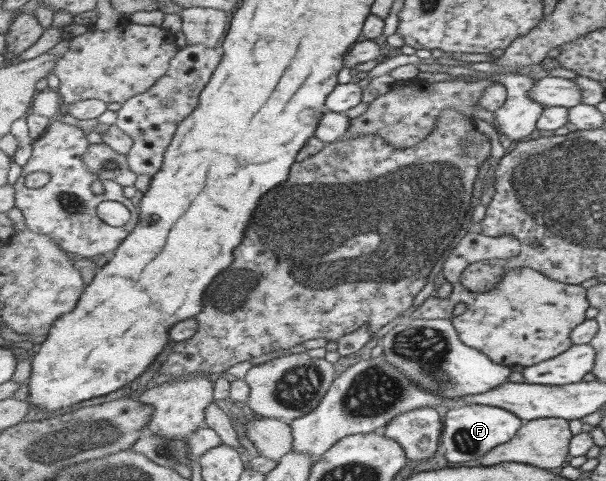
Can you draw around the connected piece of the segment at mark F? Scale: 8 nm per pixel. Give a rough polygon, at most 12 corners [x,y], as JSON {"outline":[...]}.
{"outline":[[461,405],[446,414],[447,460],[479,460],[521,432],[500,406]]}

